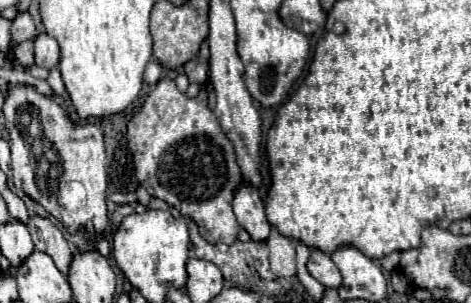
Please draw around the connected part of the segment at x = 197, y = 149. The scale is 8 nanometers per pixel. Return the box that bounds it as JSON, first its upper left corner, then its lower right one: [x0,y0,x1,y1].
[127,79,241,245]

